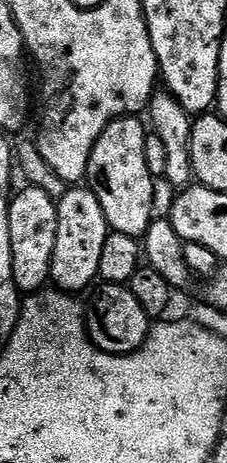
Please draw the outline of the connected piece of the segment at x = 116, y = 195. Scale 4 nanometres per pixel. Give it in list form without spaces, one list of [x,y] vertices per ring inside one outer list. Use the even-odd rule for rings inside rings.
[[[136,117],[115,119],[98,137],[88,158],[86,186],[98,197],[109,228],[140,239],[152,224],[156,207],[157,180],[146,165],[146,141],[149,132]]]

